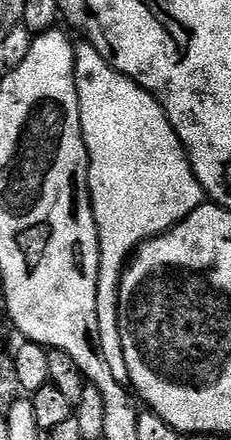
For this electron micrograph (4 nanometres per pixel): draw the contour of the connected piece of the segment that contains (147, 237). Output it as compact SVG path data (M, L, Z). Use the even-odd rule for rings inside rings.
M85 39L79 40L74 47L74 78L76 79L76 91L78 92L78 102L80 103L82 138L90 156L90 202L94 205L94 218L96 219L98 242L100 243L100 275L98 276L100 347L104 351L104 356L108 359L108 364L112 366L112 375L116 375L116 379L120 379L126 383L129 382L130 375L128 373L128 363L125 362L124 347L122 346L123 330L120 328L119 312L119 286L122 283L122 274L139 245L143 245L145 241L150 241L162 233L167 233L173 225L179 225L189 213L196 211L196 207L200 207L204 203L204 194L202 192L202 185L196 179L193 167L190 166L190 158L186 155L186 149L182 145L182 140L176 135L176 131L172 127L168 115L162 110L162 104L148 90L135 83L131 77L126 77L120 71L113 69L104 59L104 55L100 55L100 51L96 51L96 47L92 47L92 43Z

